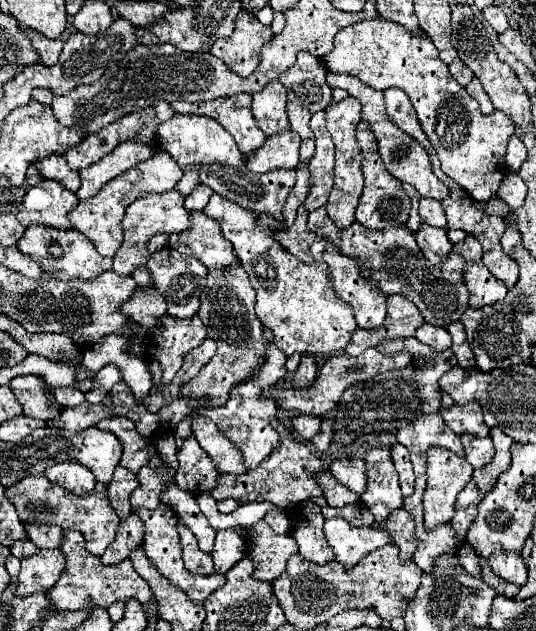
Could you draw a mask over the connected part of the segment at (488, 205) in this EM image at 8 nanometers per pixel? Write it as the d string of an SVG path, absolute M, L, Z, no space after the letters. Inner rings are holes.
M498 196L496 198L490 198L488 202L482 202L482 206L484 206L484 212L486 214L496 214L496 216L506 216L510 210L508 210L508 206L504 204L504 200L500 200Z

